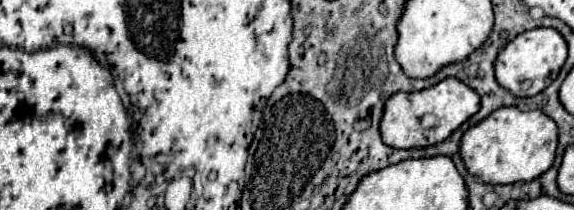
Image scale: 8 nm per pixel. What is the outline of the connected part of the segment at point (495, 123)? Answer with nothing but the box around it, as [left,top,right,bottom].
[461,107,557,185]

